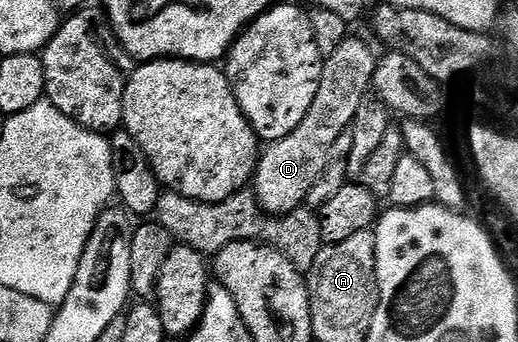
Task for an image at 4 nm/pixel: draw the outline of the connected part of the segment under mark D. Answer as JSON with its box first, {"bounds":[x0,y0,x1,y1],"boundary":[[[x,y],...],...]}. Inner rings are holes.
{"bounds":[251,35,378,217],"boundary":[[[356,35],[346,37],[336,51],[331,51],[331,55],[324,58],[319,91],[315,91],[311,111],[307,111],[303,123],[299,123],[291,135],[268,142],[260,154],[251,185],[265,212],[284,217],[308,202],[311,187],[315,187],[315,183],[325,174],[335,143],[346,136],[355,119],[355,111],[359,111],[359,103],[365,101],[373,88],[378,60],[378,54],[373,54],[372,47]]]}

